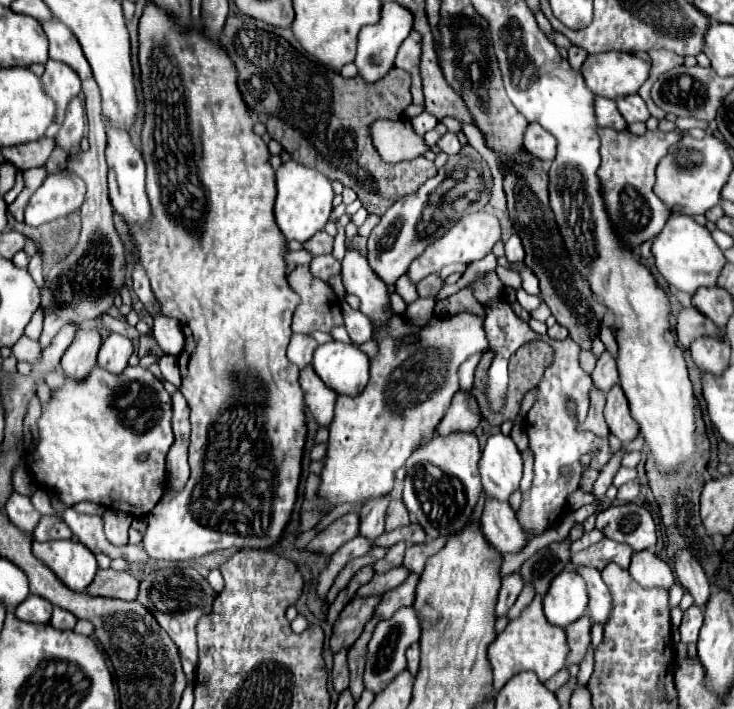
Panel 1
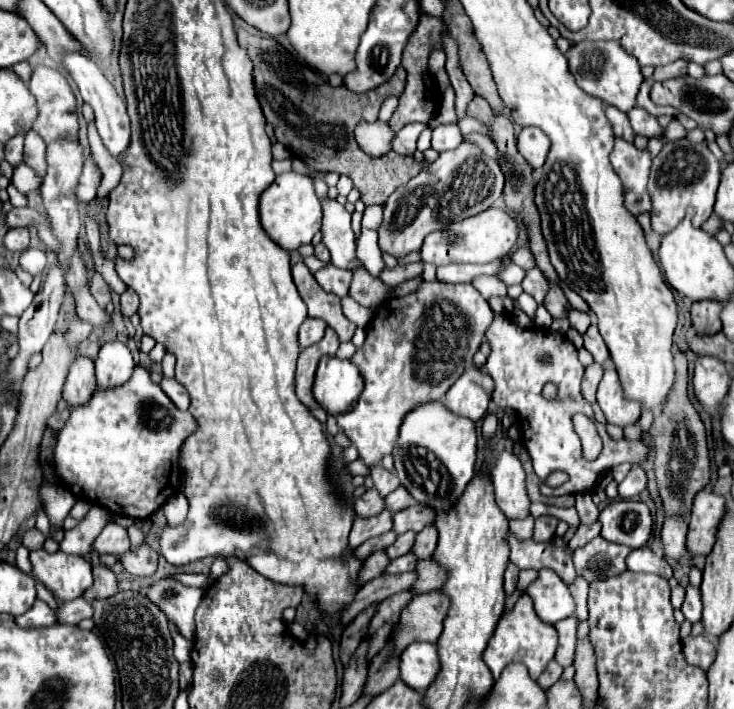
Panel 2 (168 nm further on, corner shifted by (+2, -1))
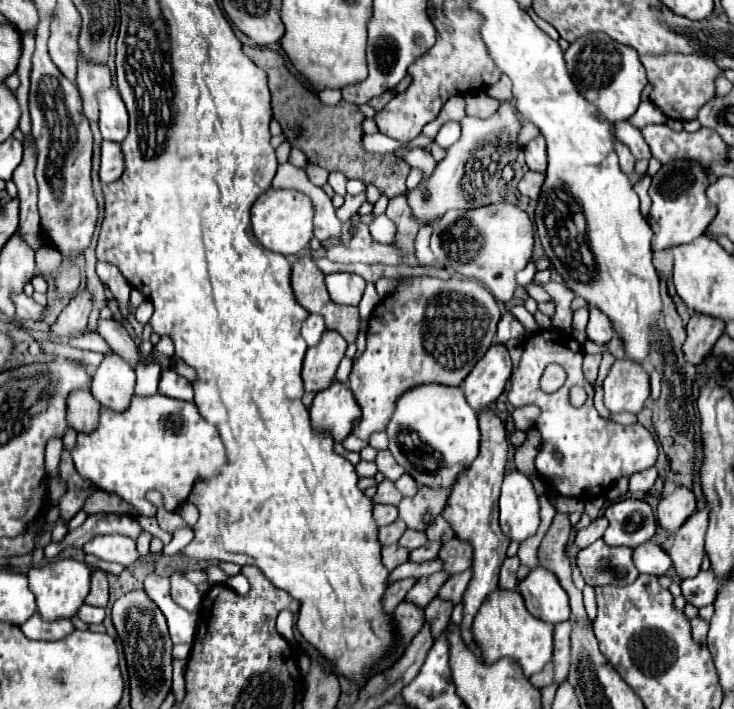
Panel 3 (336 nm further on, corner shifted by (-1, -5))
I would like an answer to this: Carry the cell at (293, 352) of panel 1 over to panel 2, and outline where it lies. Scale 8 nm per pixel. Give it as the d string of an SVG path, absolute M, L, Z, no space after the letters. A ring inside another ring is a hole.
M307 317L299 329L299 345L301 349L313 345L315 341L319 341L325 333L325 321L323 319L315 319L315 317Z

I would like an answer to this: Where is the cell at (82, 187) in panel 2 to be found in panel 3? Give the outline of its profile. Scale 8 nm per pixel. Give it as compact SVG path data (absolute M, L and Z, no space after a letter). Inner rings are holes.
M102 141L102 159L100 159L100 181L108 185L116 181L124 171L124 159L118 143Z

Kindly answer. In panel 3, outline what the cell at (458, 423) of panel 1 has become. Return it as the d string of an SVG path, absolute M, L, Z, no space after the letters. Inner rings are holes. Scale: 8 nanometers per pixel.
M492 345L486 355L474 365L472 373L466 377L462 391L466 401L474 411L492 405L500 393L504 393L506 381L512 373L512 361L504 345Z

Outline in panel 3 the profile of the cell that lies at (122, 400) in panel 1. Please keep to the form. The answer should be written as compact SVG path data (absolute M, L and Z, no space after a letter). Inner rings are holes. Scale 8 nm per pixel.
M160 393L150 397L134 395L130 407L122 413L116 413L104 407L100 411L98 429L94 429L94 433L78 433L76 447L70 451L70 455L74 459L76 471L84 479L94 483L102 491L116 493L120 499L128 501L138 515L146 515L146 517L154 517L158 511L158 507L146 499L148 491L152 489L160 491L164 497L164 507L168 511L176 511L178 505L186 501L196 479L212 477L226 463L226 451L218 435L218 429L214 429L214 425L208 425L200 417L196 405L178 401Z

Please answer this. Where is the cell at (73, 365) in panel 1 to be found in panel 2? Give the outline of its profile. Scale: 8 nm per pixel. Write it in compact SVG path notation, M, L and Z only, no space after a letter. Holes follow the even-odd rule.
M77 357L63 385L63 399L67 401L69 409L75 409L79 405L87 405L93 393L95 393L93 361L87 357Z

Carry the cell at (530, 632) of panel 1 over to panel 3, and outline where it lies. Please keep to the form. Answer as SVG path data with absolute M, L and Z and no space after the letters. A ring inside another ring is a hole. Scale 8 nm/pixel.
M496 591L492 593L478 611L472 633L482 647L484 661L496 663L502 657L510 657L520 663L526 677L532 677L534 673L540 673L546 663L552 661L552 631L554 627L550 623L542 623L540 619L532 617L524 605L524 599L518 591Z

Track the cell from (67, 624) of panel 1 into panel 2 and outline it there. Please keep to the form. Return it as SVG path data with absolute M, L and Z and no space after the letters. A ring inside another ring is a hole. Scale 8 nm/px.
M83 597L67 603L59 603L59 615L57 615L59 623L77 625L81 619L89 619L89 617L93 617L93 605Z

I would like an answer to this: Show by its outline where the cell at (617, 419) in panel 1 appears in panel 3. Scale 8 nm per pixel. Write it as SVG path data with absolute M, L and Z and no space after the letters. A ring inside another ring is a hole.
M620 359L610 367L604 379L604 405L610 413L634 413L644 409L644 401L650 397L648 373L640 363Z

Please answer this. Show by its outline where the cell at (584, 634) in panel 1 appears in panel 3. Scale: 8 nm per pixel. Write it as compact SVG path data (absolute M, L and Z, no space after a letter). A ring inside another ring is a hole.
M564 621L554 627L554 681L564 683L570 671L570 633L572 623Z

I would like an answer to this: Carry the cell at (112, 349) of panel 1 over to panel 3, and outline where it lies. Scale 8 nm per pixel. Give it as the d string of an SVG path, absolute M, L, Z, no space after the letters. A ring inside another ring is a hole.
M112 353L104 357L92 379L92 395L100 405L110 407L112 411L126 411L134 395L134 383L134 369L122 357Z

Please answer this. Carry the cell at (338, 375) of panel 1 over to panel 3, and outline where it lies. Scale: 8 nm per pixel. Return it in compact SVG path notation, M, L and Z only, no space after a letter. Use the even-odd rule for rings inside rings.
M334 381L324 391L318 391L310 407L314 429L328 429L334 441L344 441L354 423L360 421L360 407L346 383Z

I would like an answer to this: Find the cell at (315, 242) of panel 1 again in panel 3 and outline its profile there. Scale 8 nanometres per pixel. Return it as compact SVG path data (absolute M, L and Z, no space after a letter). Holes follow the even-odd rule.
M358 213L350 219L351 226L356 228L356 232L348 244L339 244L326 249L326 257L332 261L342 261L342 263L382 263L382 265L398 265L398 263L410 263L416 265L416 257L400 257L396 247L392 245L380 245L370 237L368 225L360 223Z

